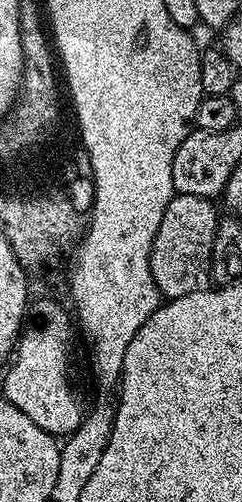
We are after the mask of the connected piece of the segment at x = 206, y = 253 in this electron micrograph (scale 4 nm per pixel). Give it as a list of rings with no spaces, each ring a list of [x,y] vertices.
[[[175,194],[169,200],[151,245],[153,280],[164,299],[170,300],[181,296],[189,296],[198,290],[206,291],[212,285],[210,266],[211,254],[213,255],[213,239],[217,225],[217,213],[215,214],[215,210],[211,205],[213,205],[213,202],[210,198],[189,196],[188,194]]]

